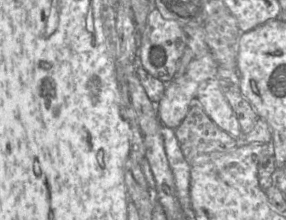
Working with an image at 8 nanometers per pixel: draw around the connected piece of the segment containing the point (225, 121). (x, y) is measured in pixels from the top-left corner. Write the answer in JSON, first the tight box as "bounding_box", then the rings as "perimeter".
{"bounding_box":[196,78,246,143],"perimeter":[[[210,78],[202,82],[198,88],[196,98],[204,112],[219,128],[237,138],[239,143],[246,143],[243,140],[243,133],[237,117],[216,78]]]}

